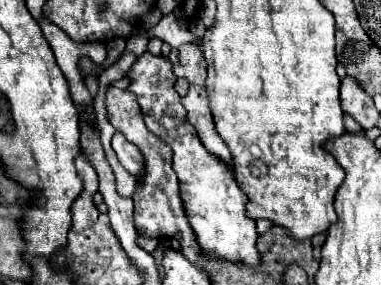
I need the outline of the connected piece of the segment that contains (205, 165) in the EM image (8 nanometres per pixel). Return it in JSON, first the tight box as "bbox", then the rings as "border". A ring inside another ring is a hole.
{"bbox":[125,51,261,267],"border":[[[145,51],[143,55],[137,57],[137,61],[131,65],[131,69],[125,73],[125,77],[131,81],[127,91],[131,91],[137,97],[137,103],[139,103],[141,113],[145,117],[147,129],[151,133],[155,133],[159,139],[163,139],[171,147],[171,151],[173,151],[173,171],[177,173],[177,179],[179,179],[179,195],[183,199],[183,209],[187,213],[191,229],[197,235],[199,245],[205,251],[209,251],[209,253],[213,253],[213,255],[217,255],[221,259],[227,259],[231,263],[235,261],[235,263],[245,263],[245,265],[253,265],[253,267],[259,265],[261,259],[259,259],[259,253],[255,249],[255,241],[257,241],[259,235],[255,231],[255,221],[245,215],[247,195],[237,187],[231,167],[227,167],[219,157],[211,155],[203,147],[203,143],[199,143],[199,137],[195,135],[195,129],[187,123],[185,107],[181,105],[181,97],[173,89],[177,77],[173,73],[171,63],[165,57],[155,57],[149,51]]]}

